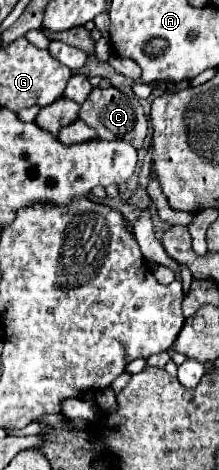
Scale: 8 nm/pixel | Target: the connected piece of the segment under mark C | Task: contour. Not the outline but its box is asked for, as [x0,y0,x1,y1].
[80,88,148,150]

